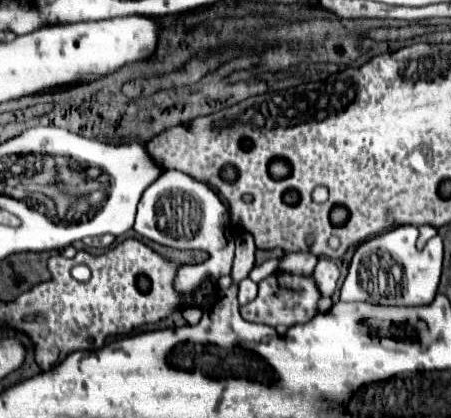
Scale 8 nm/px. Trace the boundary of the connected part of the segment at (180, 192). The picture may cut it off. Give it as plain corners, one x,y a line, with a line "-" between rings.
165,170
143,194
137,210
135,228
147,228
147,240
177,250
203,250
209,258
197,266
181,266
173,280
175,292
189,304
205,280
217,282
221,276
231,274
235,242
227,230
229,212
219,196
203,182
193,180
179,170

